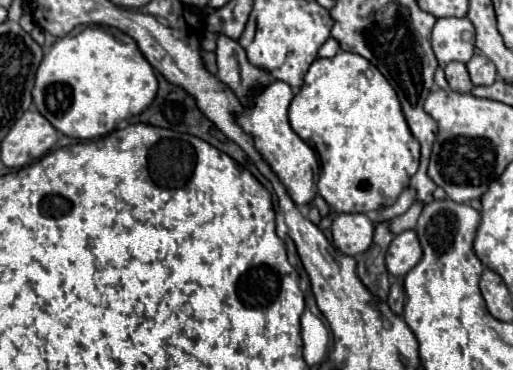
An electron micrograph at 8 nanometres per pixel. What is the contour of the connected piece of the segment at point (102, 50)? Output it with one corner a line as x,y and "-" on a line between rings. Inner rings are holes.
86,27
86,29
82,29
80,33
74,31
74,33
58,39
58,41
52,45
52,49
44,55
44,59
42,59
42,63
40,63
38,71
36,71
36,85
34,85
32,97
34,97
36,109
38,109
58,131
62,131
64,135
76,137
76,139
96,139
96,137
102,137
102,135
108,135
110,131
114,131
114,127
116,127
120,121
130,119
130,117
134,117
134,115
140,115
140,113
154,101
156,93
158,93
156,73
154,73
152,65
150,65
150,63
144,59
144,55
140,53
140,49
138,49
138,45
136,45
136,41
134,41
132,37
124,35
122,31
114,31
114,29
108,29
108,31
106,31
106,27

